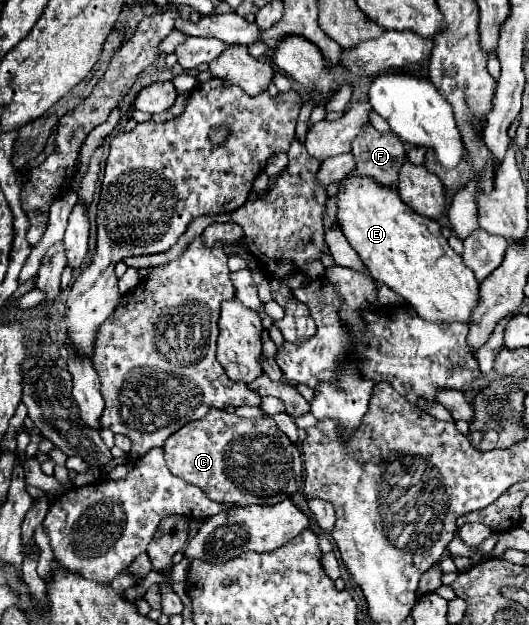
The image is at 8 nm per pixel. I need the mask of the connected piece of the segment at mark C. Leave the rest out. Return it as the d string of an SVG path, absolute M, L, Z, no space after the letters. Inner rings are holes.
M210 410L204 418L182 426L166 440L162 446L166 464L174 476L198 486L216 502L234 502L236 506L278 504L302 486L302 458L298 446L278 428L264 430L264 426L276 426L272 420L260 424L262 426L256 428L256 422L242 420L235 413ZM244 430L260 434L248 436L242 434Z

